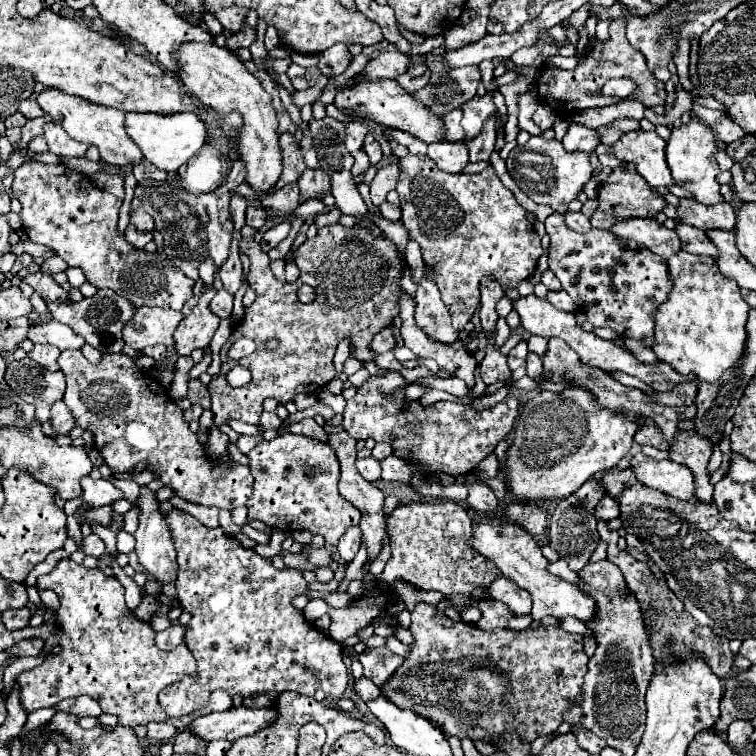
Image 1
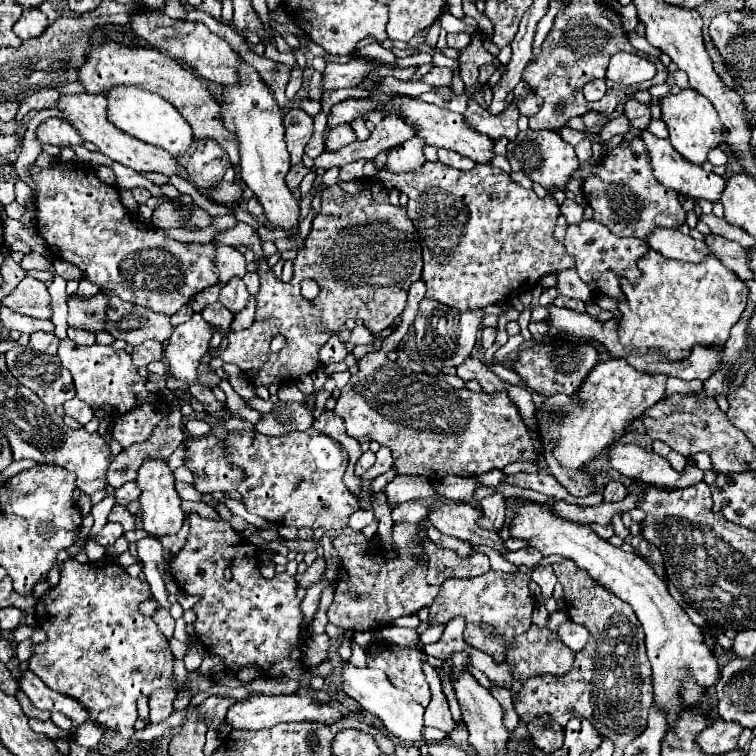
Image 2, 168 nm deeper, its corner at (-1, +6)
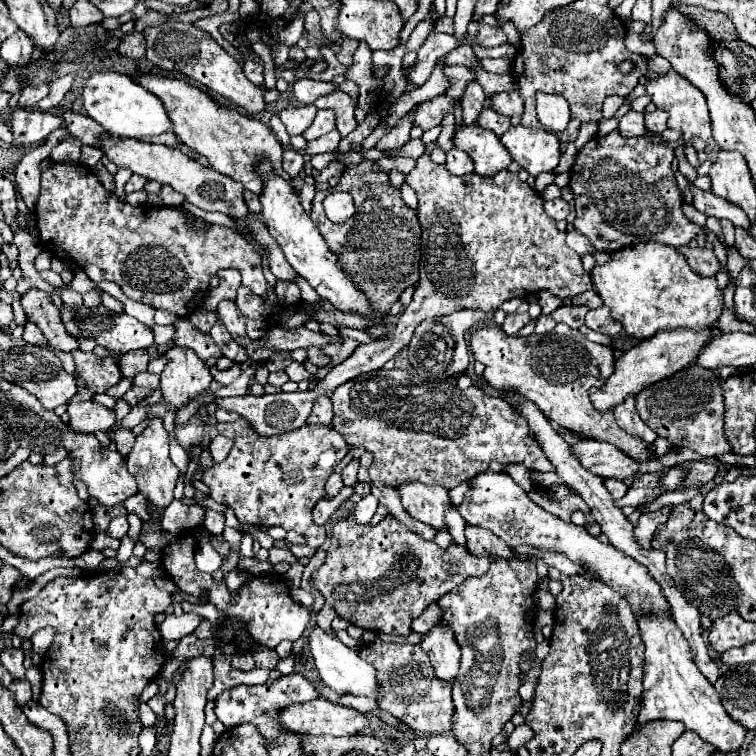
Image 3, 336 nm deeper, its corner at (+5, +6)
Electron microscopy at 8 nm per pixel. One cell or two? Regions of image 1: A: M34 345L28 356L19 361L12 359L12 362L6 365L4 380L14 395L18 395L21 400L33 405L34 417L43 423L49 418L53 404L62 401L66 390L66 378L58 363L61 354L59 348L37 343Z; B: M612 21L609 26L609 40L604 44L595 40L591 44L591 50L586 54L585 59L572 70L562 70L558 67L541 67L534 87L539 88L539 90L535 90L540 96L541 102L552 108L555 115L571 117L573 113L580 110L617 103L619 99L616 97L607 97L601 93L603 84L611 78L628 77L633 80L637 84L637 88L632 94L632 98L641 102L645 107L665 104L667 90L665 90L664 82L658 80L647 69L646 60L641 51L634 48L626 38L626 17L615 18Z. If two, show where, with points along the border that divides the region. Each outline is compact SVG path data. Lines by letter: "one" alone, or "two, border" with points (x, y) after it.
A: two, border (27, 357), (32, 358), (46, 369), (59, 369)
B: one

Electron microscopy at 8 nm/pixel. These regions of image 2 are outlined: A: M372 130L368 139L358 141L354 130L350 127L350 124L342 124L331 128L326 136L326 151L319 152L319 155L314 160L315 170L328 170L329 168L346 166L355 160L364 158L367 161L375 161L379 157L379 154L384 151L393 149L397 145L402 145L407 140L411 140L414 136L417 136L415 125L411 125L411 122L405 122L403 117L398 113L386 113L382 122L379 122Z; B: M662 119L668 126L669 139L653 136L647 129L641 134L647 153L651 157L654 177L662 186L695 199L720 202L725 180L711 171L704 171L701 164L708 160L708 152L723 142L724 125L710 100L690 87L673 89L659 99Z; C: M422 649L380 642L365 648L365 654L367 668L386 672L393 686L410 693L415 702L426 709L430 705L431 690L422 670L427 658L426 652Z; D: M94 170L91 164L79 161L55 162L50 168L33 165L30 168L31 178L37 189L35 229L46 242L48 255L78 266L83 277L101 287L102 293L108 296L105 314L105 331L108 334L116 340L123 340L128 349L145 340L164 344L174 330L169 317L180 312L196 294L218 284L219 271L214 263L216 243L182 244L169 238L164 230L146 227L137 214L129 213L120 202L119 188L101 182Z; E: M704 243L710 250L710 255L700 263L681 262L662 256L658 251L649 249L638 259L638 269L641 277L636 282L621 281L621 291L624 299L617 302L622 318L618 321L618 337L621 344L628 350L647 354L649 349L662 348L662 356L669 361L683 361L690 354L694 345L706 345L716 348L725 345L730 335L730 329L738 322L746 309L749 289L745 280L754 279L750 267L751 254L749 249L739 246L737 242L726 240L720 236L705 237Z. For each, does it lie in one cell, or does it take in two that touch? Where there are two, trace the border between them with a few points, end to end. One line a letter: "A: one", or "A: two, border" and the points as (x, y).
A: two, border (356, 140), (334, 151), (327, 151)
B: two, border (669, 139), (670, 144), (687, 160), (700, 165)
C: one
D: two, border (101, 287), (105, 286), (111, 289), (125, 301), (149, 307), (168, 317)
E: two, border (710, 255), (713, 255), (743, 281)

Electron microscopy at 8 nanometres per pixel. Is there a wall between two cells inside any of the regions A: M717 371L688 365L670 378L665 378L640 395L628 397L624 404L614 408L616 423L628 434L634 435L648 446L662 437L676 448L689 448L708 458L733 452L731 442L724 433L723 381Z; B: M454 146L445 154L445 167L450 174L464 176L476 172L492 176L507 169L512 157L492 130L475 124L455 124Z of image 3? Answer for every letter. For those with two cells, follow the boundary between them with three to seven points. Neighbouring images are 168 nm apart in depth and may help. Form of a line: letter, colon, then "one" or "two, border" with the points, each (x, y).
A: two, border (635, 397), (635, 410), (637, 414), (658, 436)
B: two, border (454, 148), (461, 149), (471, 159), (473, 170)

